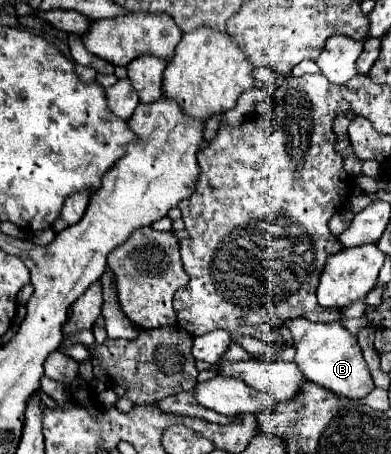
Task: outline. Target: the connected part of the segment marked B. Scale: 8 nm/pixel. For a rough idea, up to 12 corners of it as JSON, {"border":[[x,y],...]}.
{"border":[[340,322],[286,326],[306,380],[340,398],[374,390],[358,340]]}

